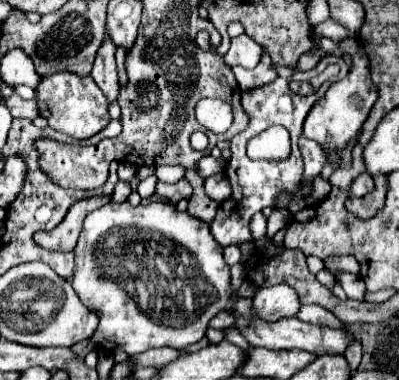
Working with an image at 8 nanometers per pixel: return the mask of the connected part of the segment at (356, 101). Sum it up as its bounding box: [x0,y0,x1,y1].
[304,39,378,155]

